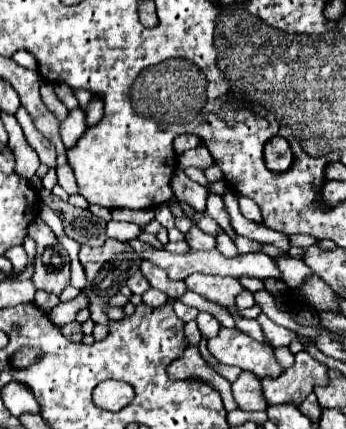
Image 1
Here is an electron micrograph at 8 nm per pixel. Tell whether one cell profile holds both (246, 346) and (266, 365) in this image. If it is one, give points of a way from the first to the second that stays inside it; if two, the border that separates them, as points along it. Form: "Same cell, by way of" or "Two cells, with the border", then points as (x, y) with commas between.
Same cell, by way of (255, 356)

